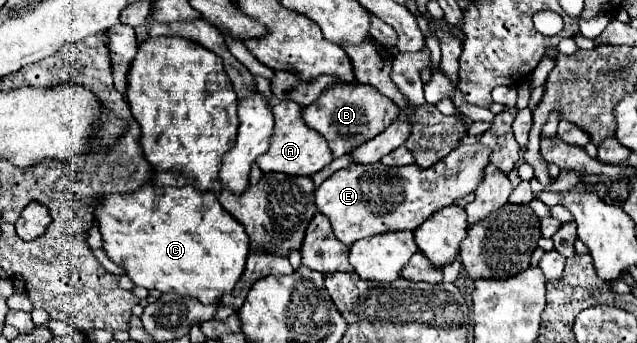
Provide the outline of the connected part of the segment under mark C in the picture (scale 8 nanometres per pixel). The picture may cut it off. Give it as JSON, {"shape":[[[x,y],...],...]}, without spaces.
{"shape":[[[144,185],[128,195],[106,195],[96,207],[96,221],[104,235],[106,255],[124,267],[136,285],[144,289],[158,289],[160,293],[194,297],[204,305],[220,305],[222,297],[232,293],[250,251],[248,233],[244,233],[240,221],[232,219],[232,215],[220,207],[216,193],[198,193],[194,187]]]}

